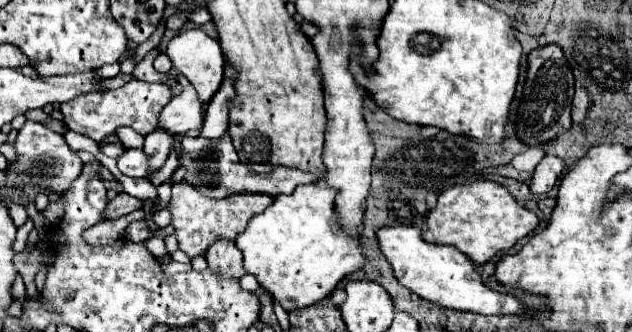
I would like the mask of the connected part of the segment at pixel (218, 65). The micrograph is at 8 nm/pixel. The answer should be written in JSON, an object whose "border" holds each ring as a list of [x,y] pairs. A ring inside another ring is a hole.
{"border":[[[200,28],[182,30],[170,40],[170,44],[166,48],[166,56],[172,60],[174,68],[180,70],[180,74],[184,74],[190,80],[190,84],[196,88],[200,100],[210,102],[224,80],[224,64],[226,62],[224,62],[224,54],[220,52],[218,40],[206,36],[206,32]]]}

